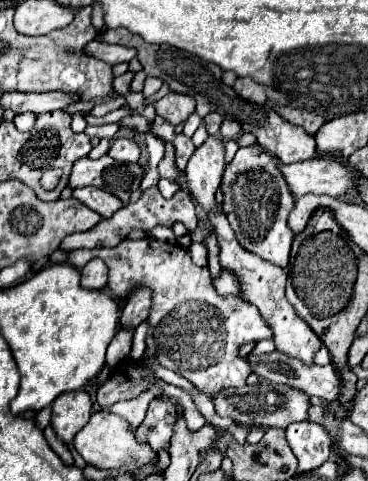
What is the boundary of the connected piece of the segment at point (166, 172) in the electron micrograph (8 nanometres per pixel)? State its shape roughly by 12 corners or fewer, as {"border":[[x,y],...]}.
{"border":[[167,143],[159,173],[163,179],[177,181],[179,169],[175,165],[175,149]]}

